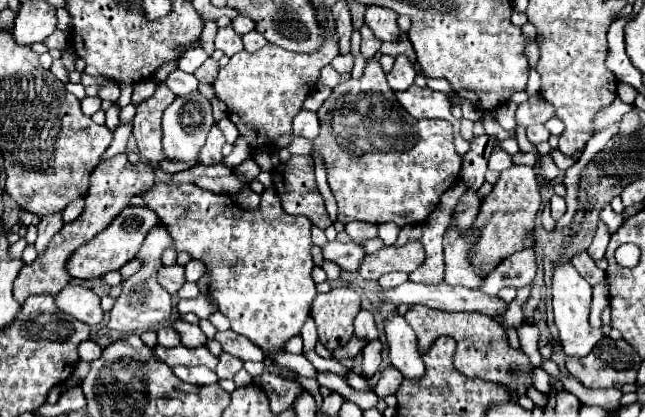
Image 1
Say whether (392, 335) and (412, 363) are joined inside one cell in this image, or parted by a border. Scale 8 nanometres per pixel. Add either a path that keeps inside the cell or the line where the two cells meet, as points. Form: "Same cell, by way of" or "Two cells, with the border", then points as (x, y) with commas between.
Same cell, by way of (400, 350)

